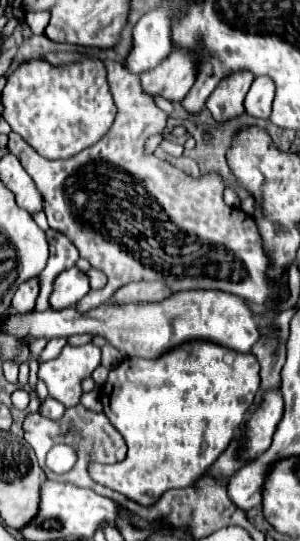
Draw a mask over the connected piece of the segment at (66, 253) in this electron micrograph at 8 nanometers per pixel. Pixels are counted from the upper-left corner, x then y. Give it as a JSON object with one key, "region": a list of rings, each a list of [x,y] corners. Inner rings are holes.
{"region":[[[47,230],[47,240],[49,240],[49,262],[45,266],[45,270],[39,274],[41,280],[41,292],[39,298],[35,302],[37,312],[49,310],[49,296],[53,292],[53,282],[55,278],[67,270],[73,268],[75,262],[79,260],[79,252],[75,248],[73,242],[69,242],[69,238],[65,238],[65,234],[59,234],[57,230]]]}

